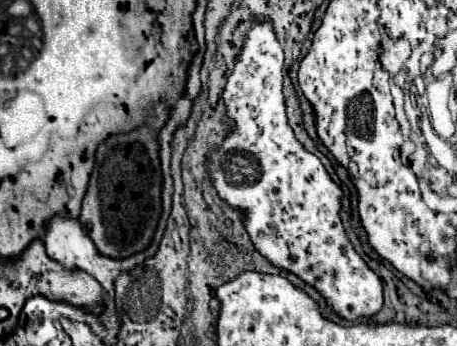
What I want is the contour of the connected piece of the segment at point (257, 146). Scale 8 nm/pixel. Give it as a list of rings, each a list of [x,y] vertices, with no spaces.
[[[256,22],[256,24],[252,26],[252,30],[248,30],[244,48],[242,48],[240,54],[238,54],[238,62],[236,62],[232,74],[228,76],[228,84],[226,84],[226,90],[224,90],[224,94],[222,94],[224,104],[226,104],[226,108],[228,108],[228,116],[234,118],[234,130],[232,130],[232,134],[222,142],[222,146],[220,146],[220,148],[214,148],[212,154],[210,154],[210,174],[212,174],[212,178],[214,178],[212,184],[214,184],[214,188],[218,190],[218,196],[220,196],[222,200],[226,200],[230,206],[234,206],[234,208],[238,208],[238,210],[244,212],[244,226],[246,226],[246,230],[248,230],[248,234],[250,234],[250,238],[252,238],[256,250],[258,250],[262,256],[266,256],[274,266],[284,268],[284,270],[296,274],[298,278],[302,278],[304,282],[308,282],[310,286],[314,286],[342,318],[346,318],[346,320],[356,320],[356,318],[360,318],[360,316],[374,316],[374,314],[382,308],[382,284],[380,284],[380,278],[378,278],[378,276],[370,270],[370,266],[360,258],[360,254],[354,250],[354,246],[352,246],[352,242],[350,242],[350,238],[348,238],[348,234],[346,234],[346,230],[344,230],[344,224],[342,224],[342,218],[340,218],[342,194],[344,194],[342,188],[330,178],[330,174],[328,174],[328,170],[324,168],[324,164],[320,162],[320,158],[318,158],[316,154],[308,152],[308,150],[296,140],[292,128],[290,128],[288,122],[286,122],[286,106],[284,106],[284,96],[282,96],[282,68],[284,68],[284,52],[282,52],[280,40],[276,38],[276,34],[274,34],[274,30],[272,30],[272,24],[270,24],[270,22]]]

